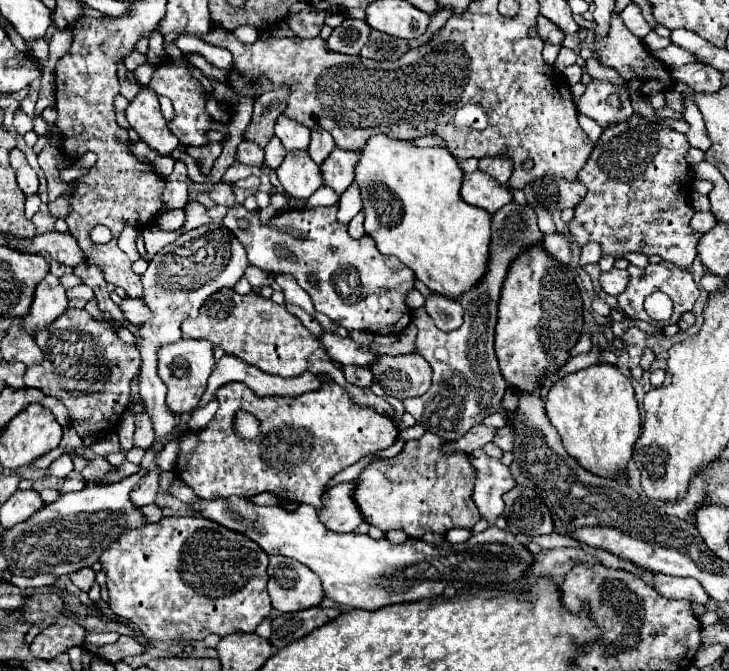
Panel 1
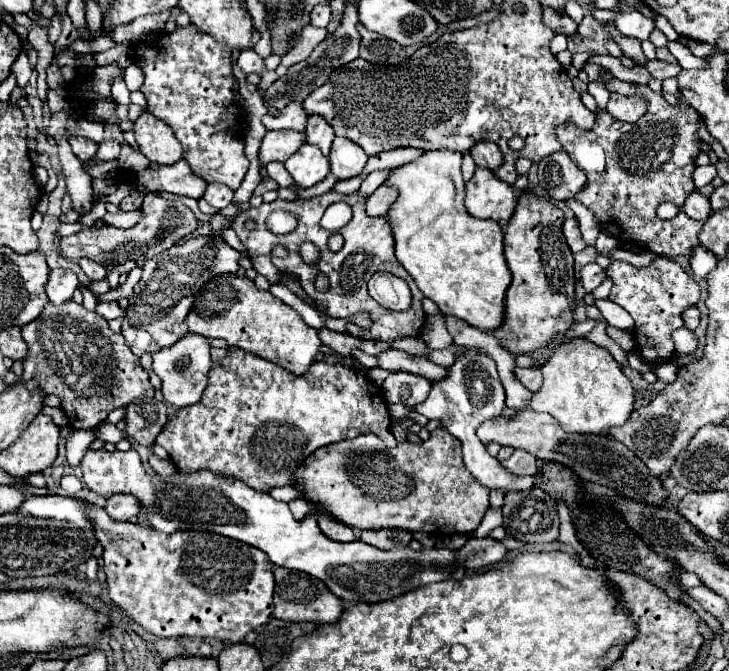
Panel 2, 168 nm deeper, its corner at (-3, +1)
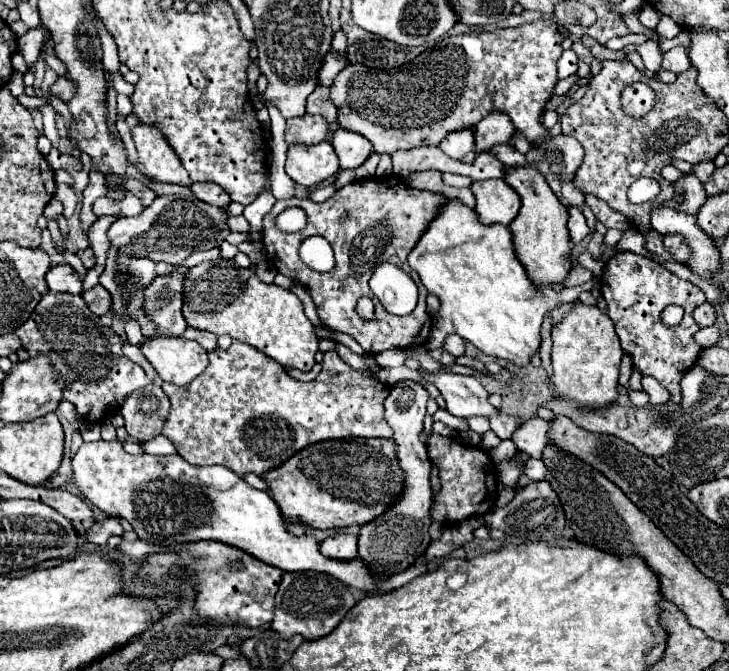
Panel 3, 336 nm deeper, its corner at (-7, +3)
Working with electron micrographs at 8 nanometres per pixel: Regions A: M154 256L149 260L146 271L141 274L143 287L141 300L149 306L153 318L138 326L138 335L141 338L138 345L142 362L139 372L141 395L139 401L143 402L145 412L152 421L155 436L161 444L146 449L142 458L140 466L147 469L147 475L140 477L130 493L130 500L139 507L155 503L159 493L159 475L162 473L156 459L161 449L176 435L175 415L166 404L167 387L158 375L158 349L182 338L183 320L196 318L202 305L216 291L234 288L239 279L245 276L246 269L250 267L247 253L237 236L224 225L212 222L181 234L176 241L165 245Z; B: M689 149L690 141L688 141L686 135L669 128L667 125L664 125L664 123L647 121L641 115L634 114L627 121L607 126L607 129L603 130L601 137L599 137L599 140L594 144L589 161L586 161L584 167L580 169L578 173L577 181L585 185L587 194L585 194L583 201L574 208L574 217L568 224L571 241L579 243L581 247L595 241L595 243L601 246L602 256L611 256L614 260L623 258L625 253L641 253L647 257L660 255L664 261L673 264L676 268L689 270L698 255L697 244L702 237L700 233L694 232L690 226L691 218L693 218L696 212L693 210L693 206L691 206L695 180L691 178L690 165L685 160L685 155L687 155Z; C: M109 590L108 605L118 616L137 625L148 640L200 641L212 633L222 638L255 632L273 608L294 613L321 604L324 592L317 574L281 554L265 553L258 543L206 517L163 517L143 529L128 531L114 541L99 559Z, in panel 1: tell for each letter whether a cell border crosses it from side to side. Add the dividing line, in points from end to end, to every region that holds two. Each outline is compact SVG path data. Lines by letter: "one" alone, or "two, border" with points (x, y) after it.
A: one
B: one
C: two, border (270, 556), (267, 563), (267, 593), (270, 603), (274, 607)

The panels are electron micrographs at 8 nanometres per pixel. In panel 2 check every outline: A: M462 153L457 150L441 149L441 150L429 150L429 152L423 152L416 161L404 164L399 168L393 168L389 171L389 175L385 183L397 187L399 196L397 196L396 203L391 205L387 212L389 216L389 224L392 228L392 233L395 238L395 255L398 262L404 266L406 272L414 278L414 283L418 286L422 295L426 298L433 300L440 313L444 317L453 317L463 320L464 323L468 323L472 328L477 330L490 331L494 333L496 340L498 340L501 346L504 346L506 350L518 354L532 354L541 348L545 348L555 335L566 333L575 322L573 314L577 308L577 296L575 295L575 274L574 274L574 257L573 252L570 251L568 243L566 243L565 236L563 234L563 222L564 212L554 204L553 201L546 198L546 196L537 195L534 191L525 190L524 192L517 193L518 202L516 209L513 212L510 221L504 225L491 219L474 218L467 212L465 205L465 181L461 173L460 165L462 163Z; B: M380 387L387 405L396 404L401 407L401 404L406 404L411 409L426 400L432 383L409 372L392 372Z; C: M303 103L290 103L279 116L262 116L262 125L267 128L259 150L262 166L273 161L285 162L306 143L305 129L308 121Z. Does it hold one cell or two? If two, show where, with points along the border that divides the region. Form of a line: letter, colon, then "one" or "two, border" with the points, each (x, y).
A: two, border (503, 225), (502, 246), (511, 281), (504, 298), (502, 323), (494, 333)
B: one
C: two, border (267, 131), (281, 128), (304, 131)

